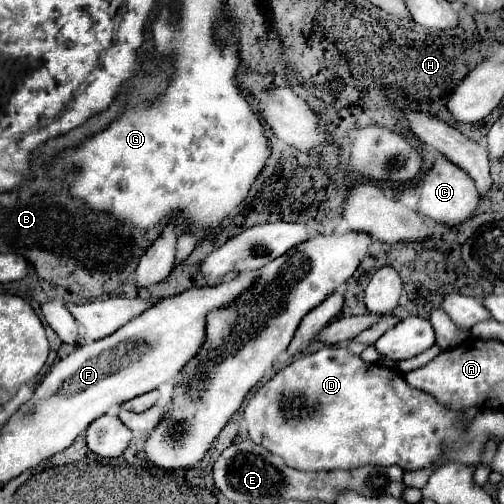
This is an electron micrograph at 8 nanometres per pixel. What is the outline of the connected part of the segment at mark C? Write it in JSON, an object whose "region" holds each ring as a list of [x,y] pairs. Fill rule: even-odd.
{"region":[[[437,157],[433,167],[427,171],[427,175],[421,181],[417,211],[447,227],[459,227],[461,223],[469,221],[477,213],[477,209],[479,209],[479,193],[475,181],[471,181],[471,177],[463,173],[463,169],[459,169],[445,157]]]}

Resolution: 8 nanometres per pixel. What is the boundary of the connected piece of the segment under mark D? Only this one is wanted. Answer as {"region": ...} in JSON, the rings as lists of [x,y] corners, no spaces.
{"region":[[[323,347],[303,355],[271,381],[267,381],[245,405],[245,423],[249,437],[283,457],[285,465],[301,471],[333,471],[353,469],[359,465],[399,465],[401,469],[423,469],[441,459],[449,443],[457,443],[457,431],[467,423],[459,421],[459,413],[443,409],[431,395],[411,389],[401,371],[393,371],[379,363],[365,363],[359,355],[351,355],[345,347]]]}

